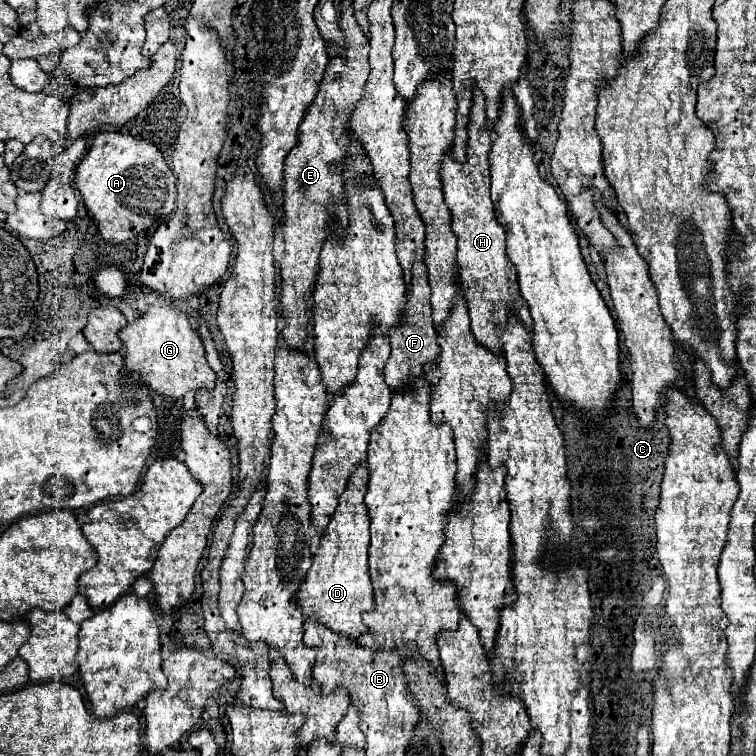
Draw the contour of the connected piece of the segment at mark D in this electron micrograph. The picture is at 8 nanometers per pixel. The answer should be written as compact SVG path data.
M359 465L349 479L347 489L339 497L337 513L333 513L333 521L321 533L321 541L317 551L311 555L311 569L305 575L305 583L295 595L297 605L301 605L303 615L315 617L321 625L329 627L335 633L341 633L349 639L357 639L365 633L363 613L373 609L373 587L369 579L369 513L363 503L365 489L369 481L367 465Z

